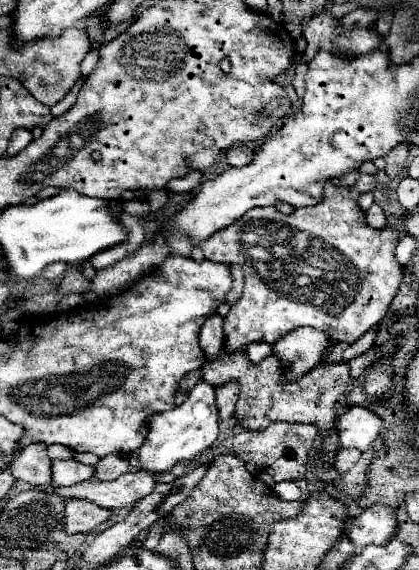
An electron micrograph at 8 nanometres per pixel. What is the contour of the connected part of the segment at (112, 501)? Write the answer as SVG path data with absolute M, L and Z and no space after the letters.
M128 471L116 481L96 481L88 479L70 487L54 487L52 491L64 499L88 499L106 509L118 509L136 505L144 495L152 493L156 485L148 471Z

